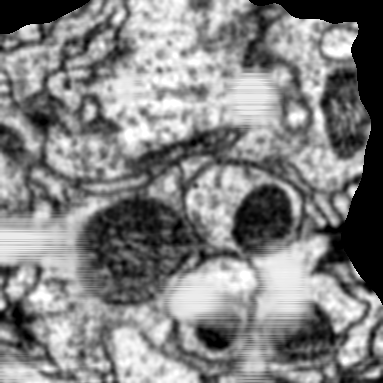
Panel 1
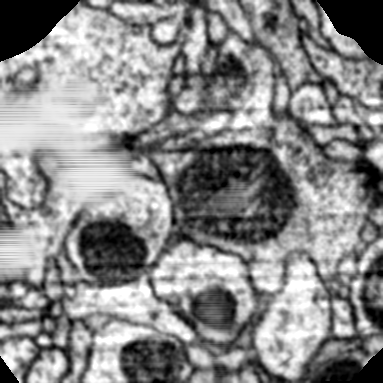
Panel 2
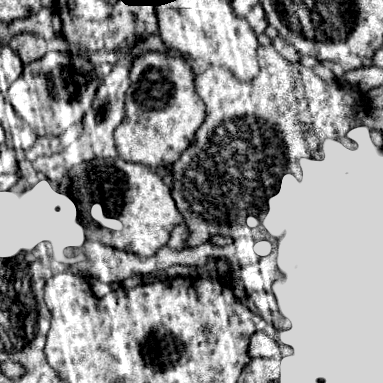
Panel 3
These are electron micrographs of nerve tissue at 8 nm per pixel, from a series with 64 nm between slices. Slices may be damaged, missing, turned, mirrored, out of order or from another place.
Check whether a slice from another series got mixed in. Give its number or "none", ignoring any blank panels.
none

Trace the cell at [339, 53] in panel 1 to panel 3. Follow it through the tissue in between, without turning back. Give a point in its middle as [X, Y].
[13, 369]

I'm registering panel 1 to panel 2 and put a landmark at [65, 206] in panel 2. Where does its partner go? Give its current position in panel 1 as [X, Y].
[274, 157]

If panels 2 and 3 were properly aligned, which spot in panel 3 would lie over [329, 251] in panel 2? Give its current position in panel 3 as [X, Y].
[280, 75]

